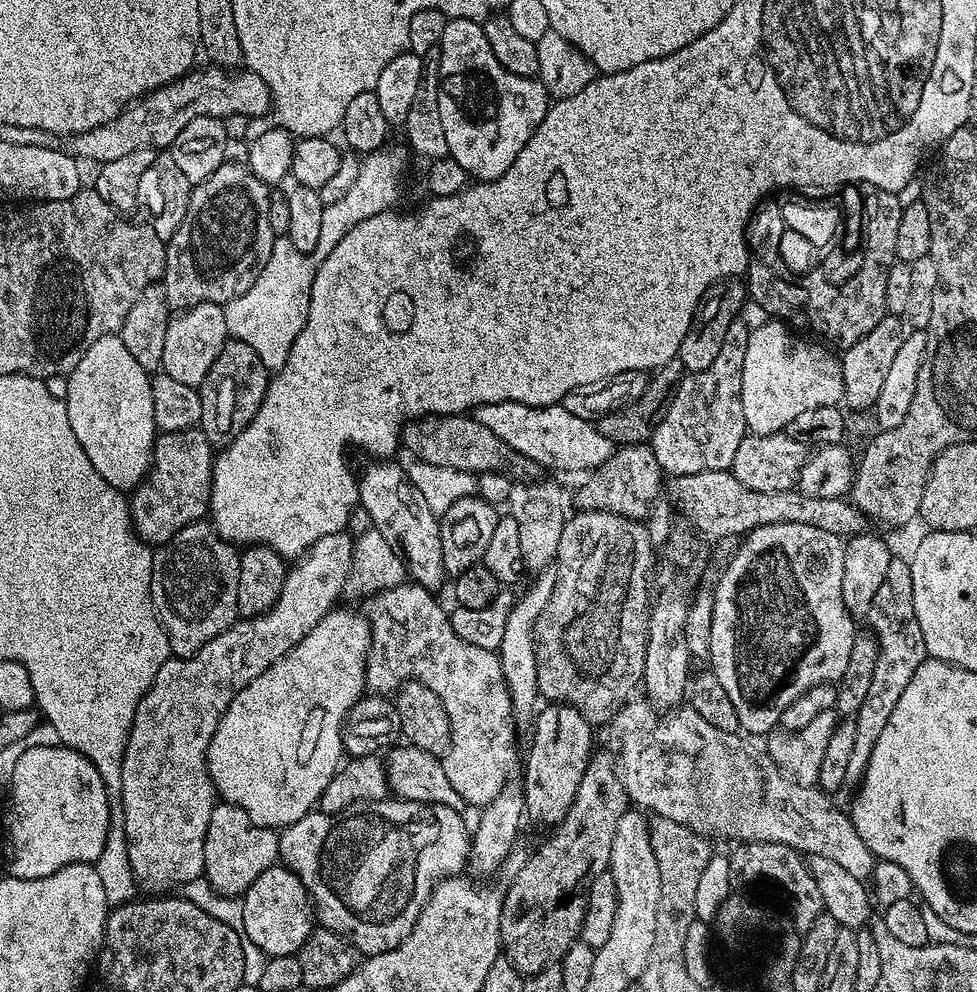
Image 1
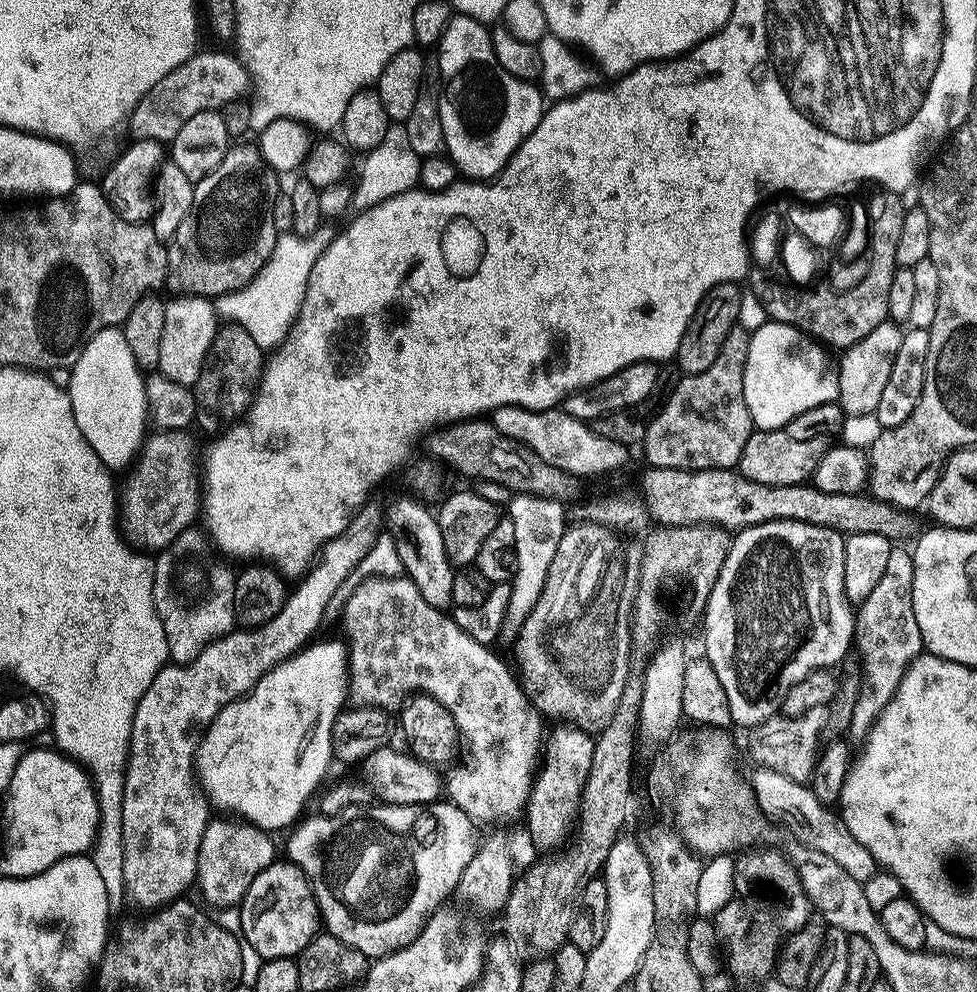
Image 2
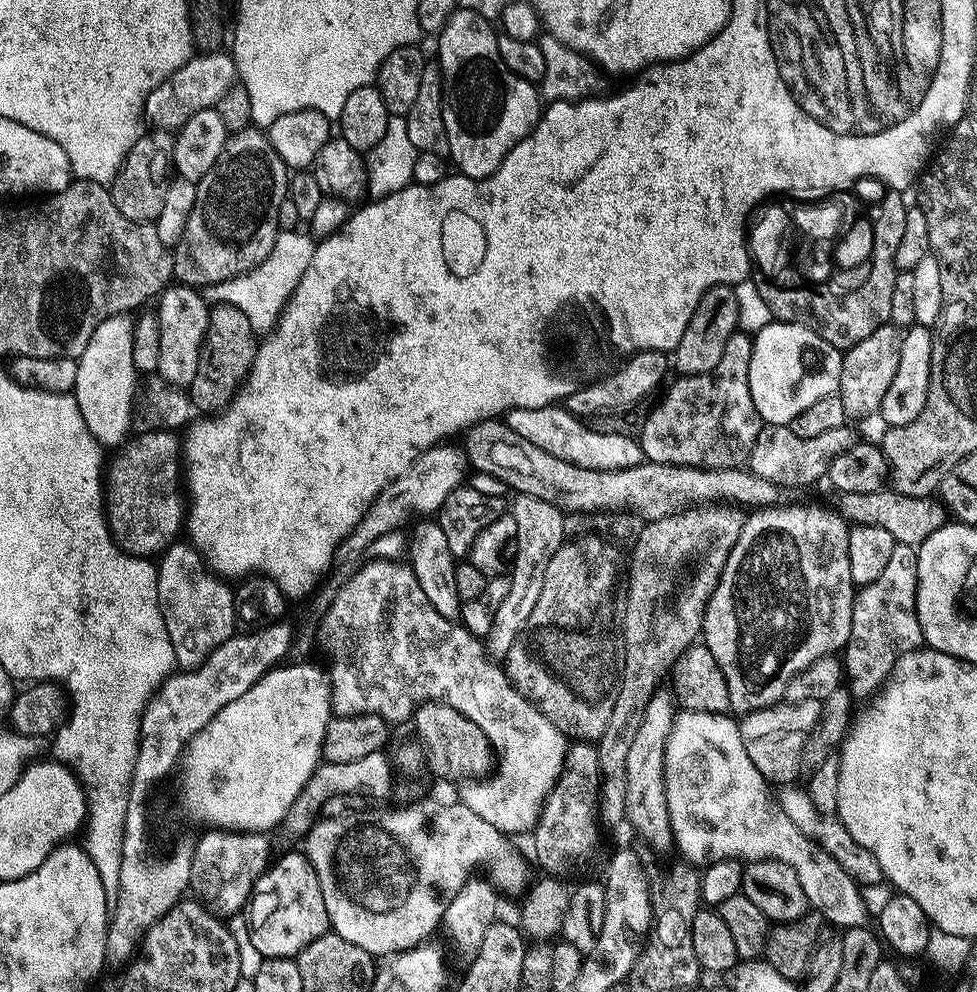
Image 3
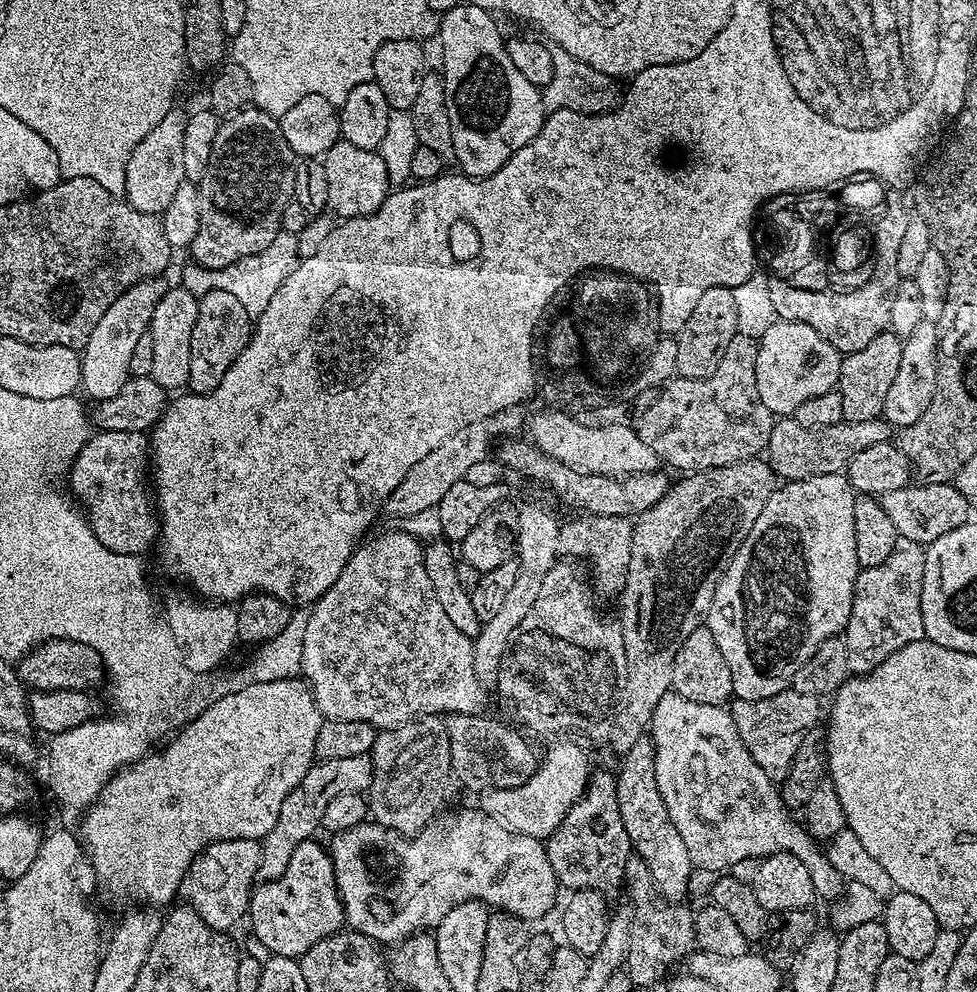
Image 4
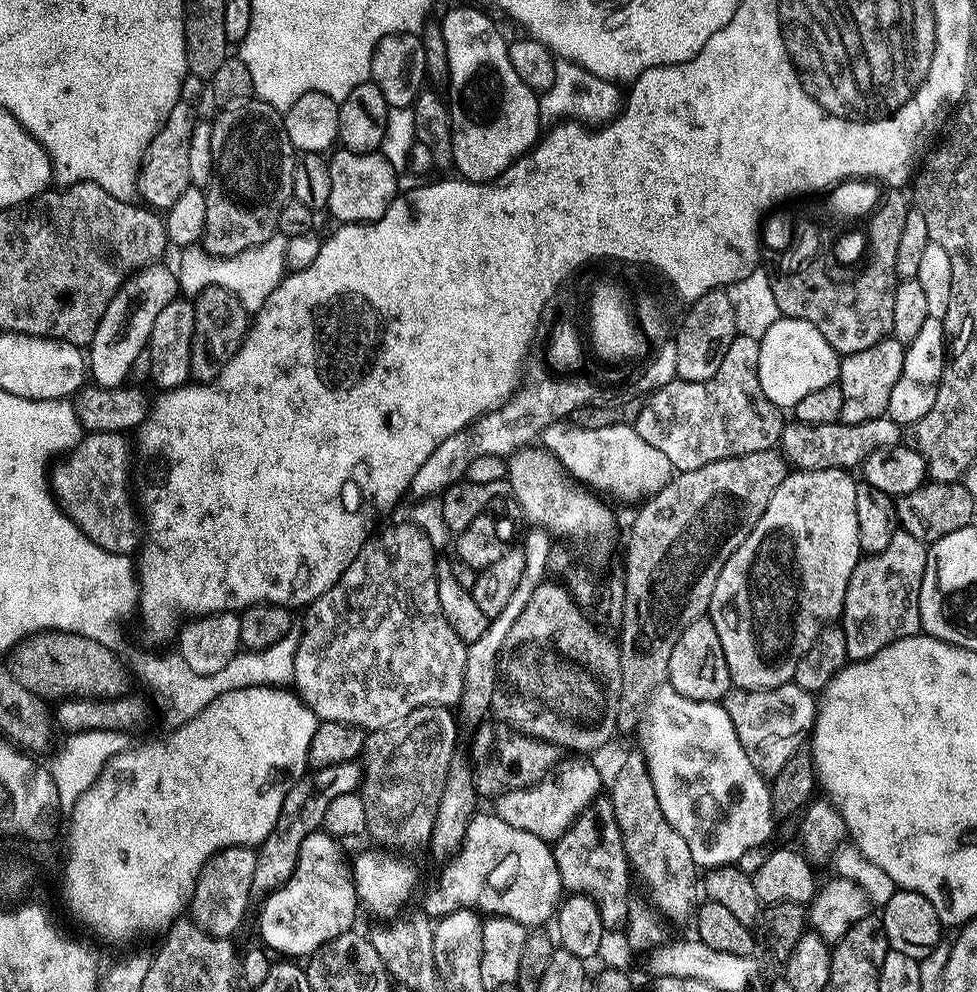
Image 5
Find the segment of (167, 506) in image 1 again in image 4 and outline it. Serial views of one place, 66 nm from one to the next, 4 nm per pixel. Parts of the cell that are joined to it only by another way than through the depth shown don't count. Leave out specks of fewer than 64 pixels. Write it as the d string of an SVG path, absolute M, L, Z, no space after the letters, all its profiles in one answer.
M100 430L85 444L67 473L66 484L68 480L71 495L82 505L88 525L106 550L143 557L144 551L157 543L160 535L158 512L149 493L148 496L144 493L144 468L146 472L149 452L150 440L144 432Z

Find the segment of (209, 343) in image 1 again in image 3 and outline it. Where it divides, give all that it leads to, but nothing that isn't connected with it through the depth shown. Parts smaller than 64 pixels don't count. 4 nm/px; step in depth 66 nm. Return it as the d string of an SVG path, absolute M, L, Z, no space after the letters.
M176 282L160 293L158 303L162 342L156 372L168 384L187 389L194 382L194 374L198 374L200 347L208 329L209 301L195 287Z

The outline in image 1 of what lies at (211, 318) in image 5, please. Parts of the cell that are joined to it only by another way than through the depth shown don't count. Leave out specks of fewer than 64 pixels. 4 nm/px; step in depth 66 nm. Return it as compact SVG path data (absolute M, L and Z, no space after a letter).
M230 338L224 343L218 358L214 360L214 366L210 366L199 386L202 410L209 417L212 415L217 430L224 438L237 436L252 421L254 414L258 414L258 406L262 406L269 379L270 370L246 342Z

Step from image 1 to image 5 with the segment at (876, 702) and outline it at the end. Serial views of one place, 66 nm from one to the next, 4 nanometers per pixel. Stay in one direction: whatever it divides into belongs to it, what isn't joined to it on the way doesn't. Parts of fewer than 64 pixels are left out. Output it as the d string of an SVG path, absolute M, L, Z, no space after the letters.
M903 530L893 531L888 544L880 551L861 555L846 586L842 613L849 661L868 660L890 642L921 631L920 591L927 561L925 544Z

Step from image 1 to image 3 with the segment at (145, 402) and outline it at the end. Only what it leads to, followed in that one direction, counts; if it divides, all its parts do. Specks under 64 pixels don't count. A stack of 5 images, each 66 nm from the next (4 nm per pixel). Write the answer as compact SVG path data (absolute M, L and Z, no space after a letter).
M121 314L106 318L98 326L98 330L94 330L94 338L90 338L86 350L76 360L74 395L78 402L78 410L82 410L82 416L90 434L94 434L96 441L105 449L112 447L115 449L117 446L123 445L130 436L128 427L131 429L134 424L134 397L138 392L138 380L136 384L138 373L134 366L134 354L132 353L133 327L134 320L131 315Z

